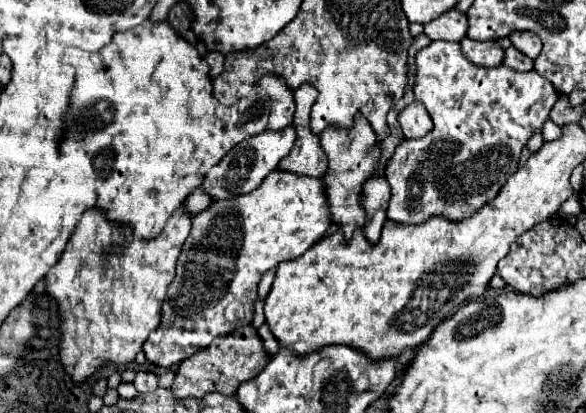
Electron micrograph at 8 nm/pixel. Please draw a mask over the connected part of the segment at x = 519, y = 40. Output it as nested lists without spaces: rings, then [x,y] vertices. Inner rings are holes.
[[[512,32],[510,34],[510,42],[512,42],[512,46],[516,46],[522,54],[526,54],[532,60],[542,50],[542,40],[534,32]]]

